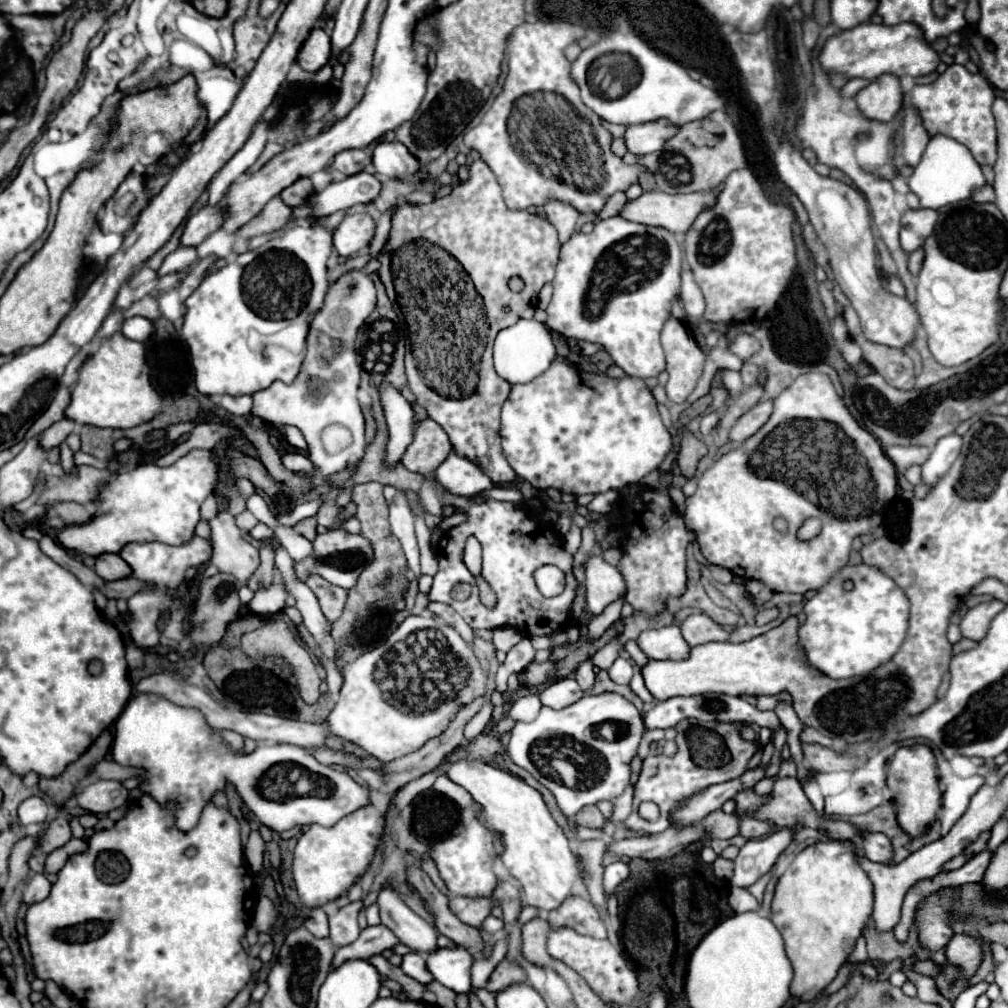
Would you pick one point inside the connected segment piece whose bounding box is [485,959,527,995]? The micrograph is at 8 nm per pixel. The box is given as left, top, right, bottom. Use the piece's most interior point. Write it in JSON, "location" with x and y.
{"location":[505,974]}

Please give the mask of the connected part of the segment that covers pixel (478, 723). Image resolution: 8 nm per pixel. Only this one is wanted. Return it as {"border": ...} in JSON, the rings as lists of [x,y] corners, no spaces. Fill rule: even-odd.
{"border":[[[485,703],[485,705],[481,707],[481,711],[467,723],[467,727],[465,727],[465,737],[469,739],[469,737],[479,735],[479,733],[487,727],[487,723],[491,721],[491,715],[493,715],[493,703]]]}

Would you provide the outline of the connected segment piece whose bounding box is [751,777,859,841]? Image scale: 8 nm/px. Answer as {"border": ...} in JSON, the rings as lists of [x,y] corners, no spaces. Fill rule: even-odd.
{"border":[[[777,777],[775,783],[773,783],[773,791],[771,791],[769,799],[767,799],[757,811],[753,811],[751,817],[753,817],[753,819],[759,819],[759,821],[773,823],[775,827],[789,827],[789,825],[793,825],[793,823],[803,823],[805,827],[813,827],[813,829],[825,831],[827,837],[831,837],[831,839],[839,839],[839,841],[849,839],[849,837],[853,837],[853,835],[859,833],[857,827],[853,827],[851,823],[829,821],[829,819],[825,819],[825,817],[819,817],[819,815],[813,811],[809,799],[807,799],[805,793],[803,793],[801,783],[799,783],[795,777]]]}

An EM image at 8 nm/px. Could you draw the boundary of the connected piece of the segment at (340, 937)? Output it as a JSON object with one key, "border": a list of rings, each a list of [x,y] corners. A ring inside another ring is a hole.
{"border":[[[349,903],[343,909],[339,909],[335,915],[329,917],[329,927],[331,927],[331,935],[329,939],[333,941],[335,947],[343,947],[349,945],[357,939],[359,935],[359,925],[357,925],[357,915],[361,911],[363,903]]]}

